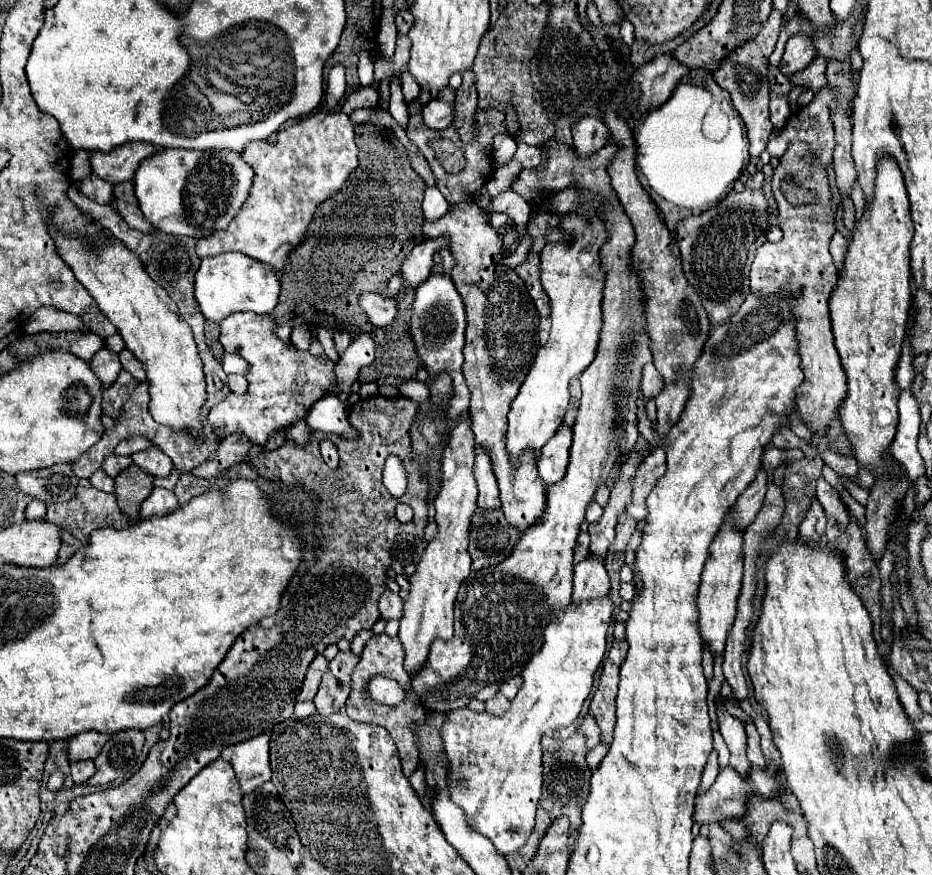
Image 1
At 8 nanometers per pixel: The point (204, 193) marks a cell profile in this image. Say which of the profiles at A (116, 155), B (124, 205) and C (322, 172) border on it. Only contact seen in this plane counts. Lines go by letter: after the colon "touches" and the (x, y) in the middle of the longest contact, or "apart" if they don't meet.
A: touches (141, 161)
B: touches (140, 206)
C: touches (242, 204)

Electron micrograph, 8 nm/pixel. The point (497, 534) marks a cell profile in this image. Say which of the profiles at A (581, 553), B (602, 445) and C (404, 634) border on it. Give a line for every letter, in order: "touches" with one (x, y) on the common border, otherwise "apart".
A: apart
B: touches (502, 560)
C: touches (469, 541)

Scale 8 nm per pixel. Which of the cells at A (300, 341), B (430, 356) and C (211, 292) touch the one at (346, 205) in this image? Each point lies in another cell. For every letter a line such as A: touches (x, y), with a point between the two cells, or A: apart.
A: touches (303, 325)
B: touches (413, 345)
C: touches (279, 293)

